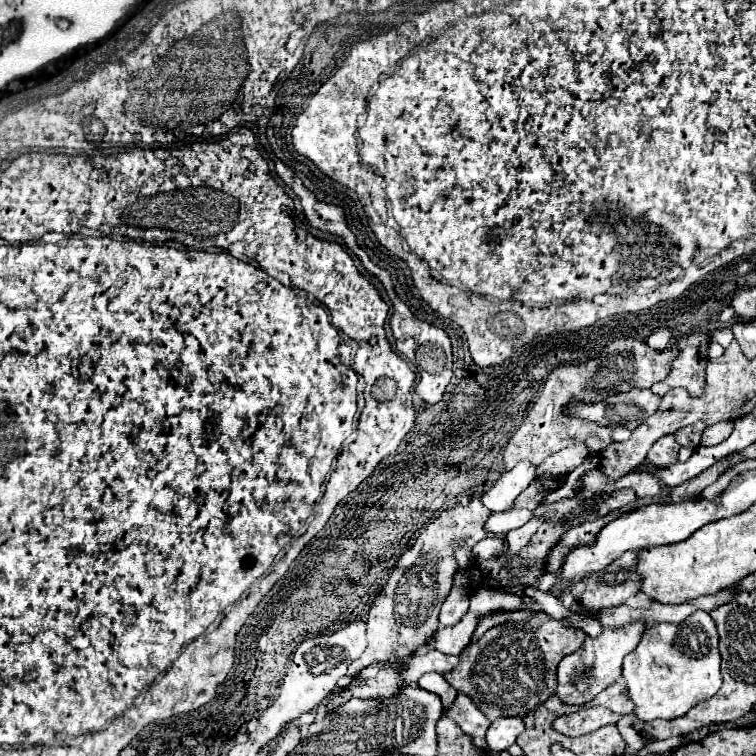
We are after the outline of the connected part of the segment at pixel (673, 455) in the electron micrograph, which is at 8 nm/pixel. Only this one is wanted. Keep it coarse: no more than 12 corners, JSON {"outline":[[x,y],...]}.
{"outline":[[675,435],[655,441],[647,461],[669,465],[677,461],[679,445]]}

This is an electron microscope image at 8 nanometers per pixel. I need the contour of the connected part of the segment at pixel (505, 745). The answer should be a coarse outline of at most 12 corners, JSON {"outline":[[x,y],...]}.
{"outline":[[521,717],[491,723],[485,739],[489,749],[503,751],[525,731]]}

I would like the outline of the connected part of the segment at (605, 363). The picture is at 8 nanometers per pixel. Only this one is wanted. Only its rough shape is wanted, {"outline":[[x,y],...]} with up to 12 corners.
{"outline":[[617,337],[587,363],[553,367],[503,457],[537,467],[573,443],[589,455],[611,429],[565,417],[601,401],[669,375],[673,355]]}

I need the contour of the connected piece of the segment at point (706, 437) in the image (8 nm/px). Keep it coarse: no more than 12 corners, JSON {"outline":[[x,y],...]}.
{"outline":[[733,421],[705,429],[701,443],[717,445],[733,431]]}

